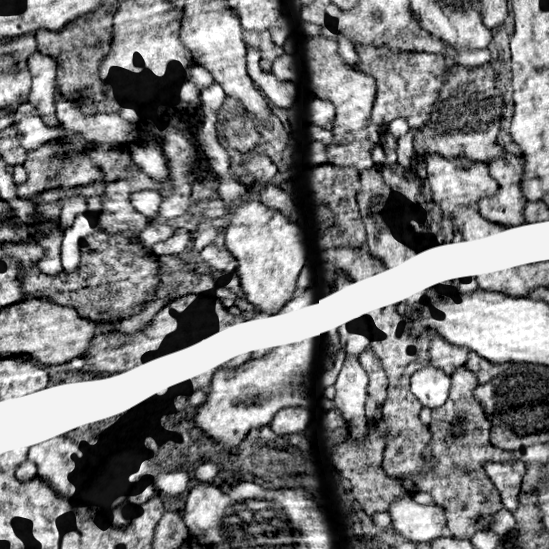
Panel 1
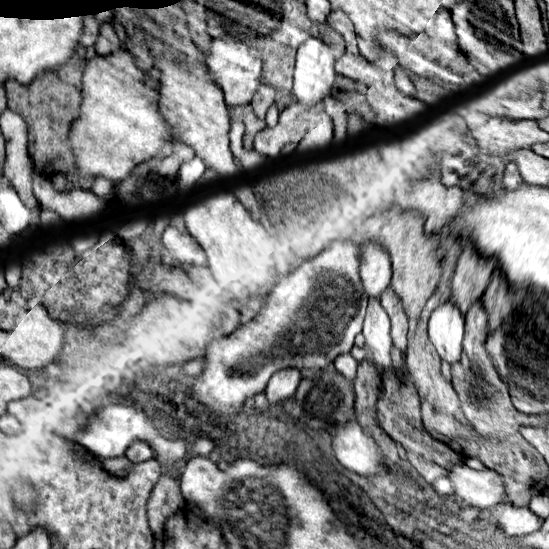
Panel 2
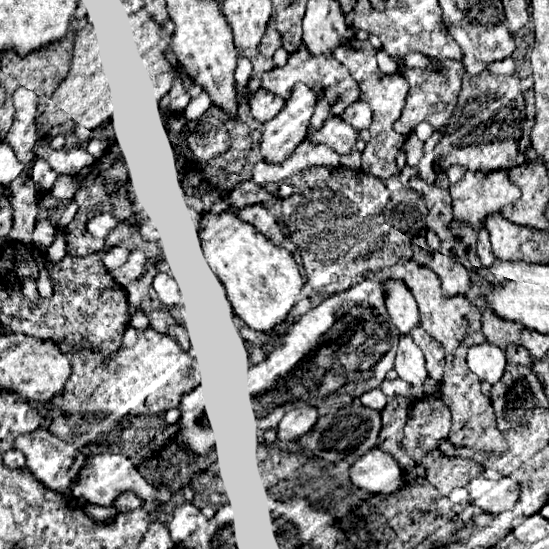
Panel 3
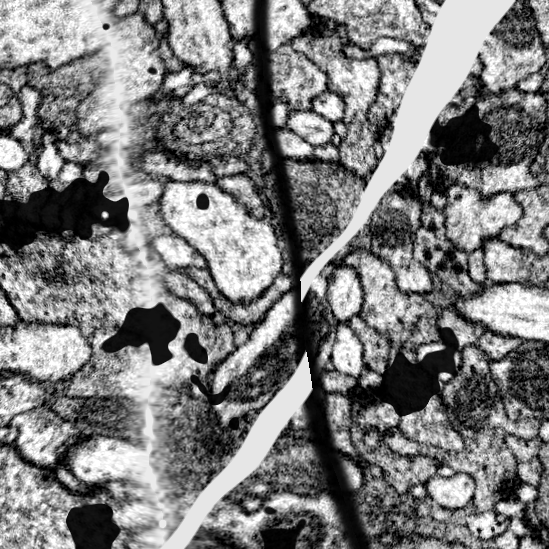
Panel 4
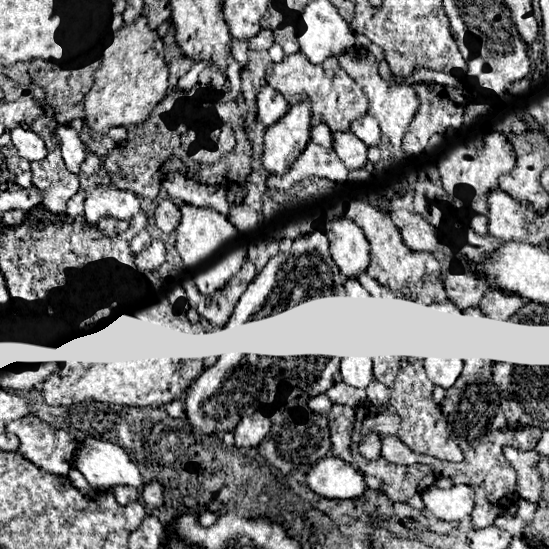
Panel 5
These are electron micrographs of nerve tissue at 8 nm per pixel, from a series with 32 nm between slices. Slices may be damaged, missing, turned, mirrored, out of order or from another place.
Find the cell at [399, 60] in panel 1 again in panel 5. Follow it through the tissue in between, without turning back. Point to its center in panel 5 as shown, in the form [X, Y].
[441, 109]

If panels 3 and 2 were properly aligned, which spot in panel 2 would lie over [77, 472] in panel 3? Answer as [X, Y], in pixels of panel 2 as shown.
[86, 421]

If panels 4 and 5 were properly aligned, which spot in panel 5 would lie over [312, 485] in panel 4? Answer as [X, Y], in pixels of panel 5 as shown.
[250, 507]

